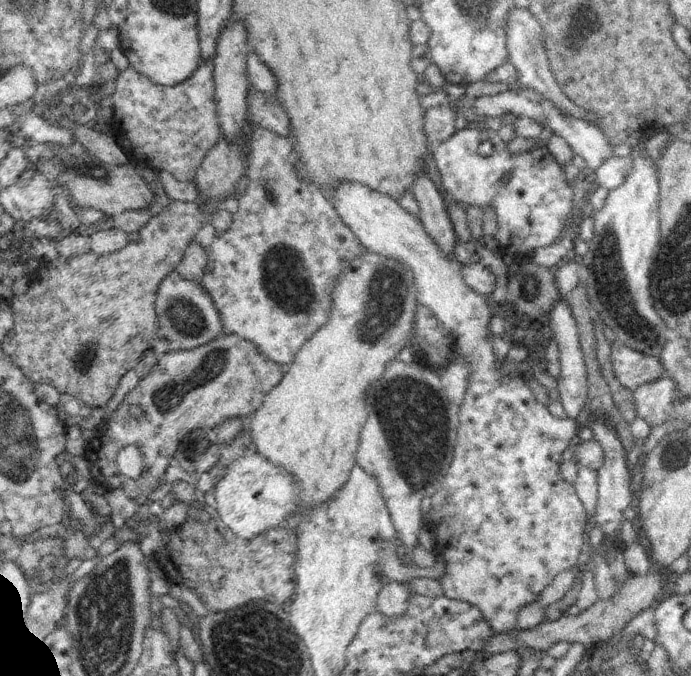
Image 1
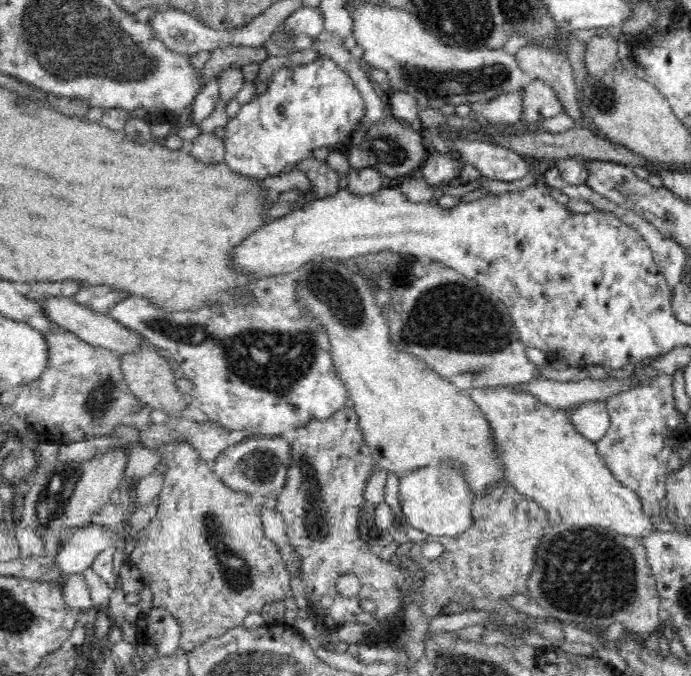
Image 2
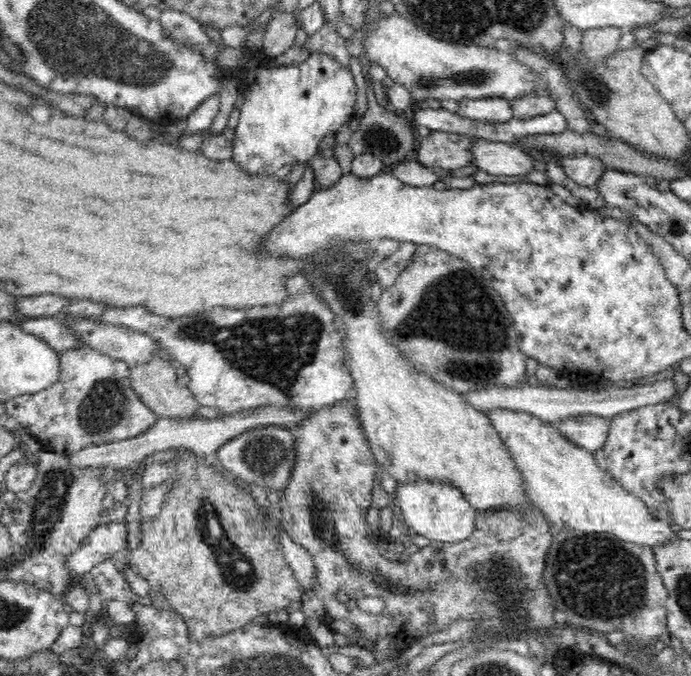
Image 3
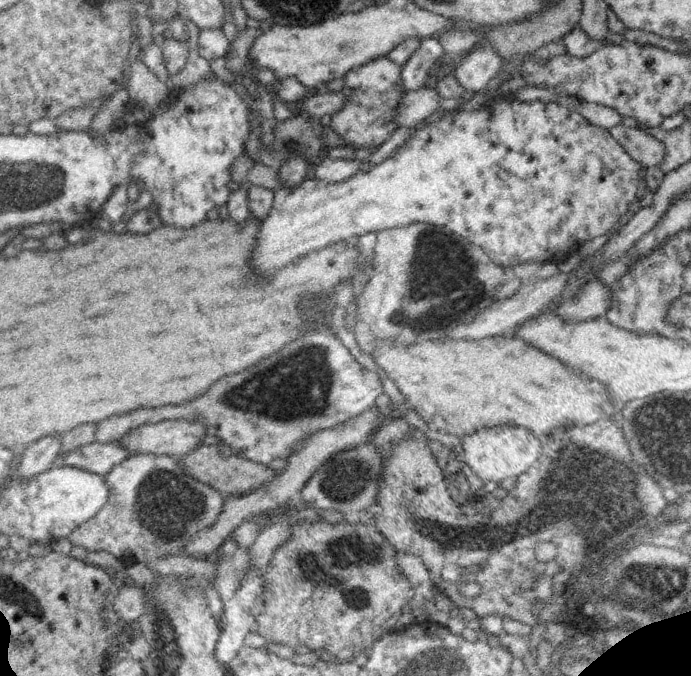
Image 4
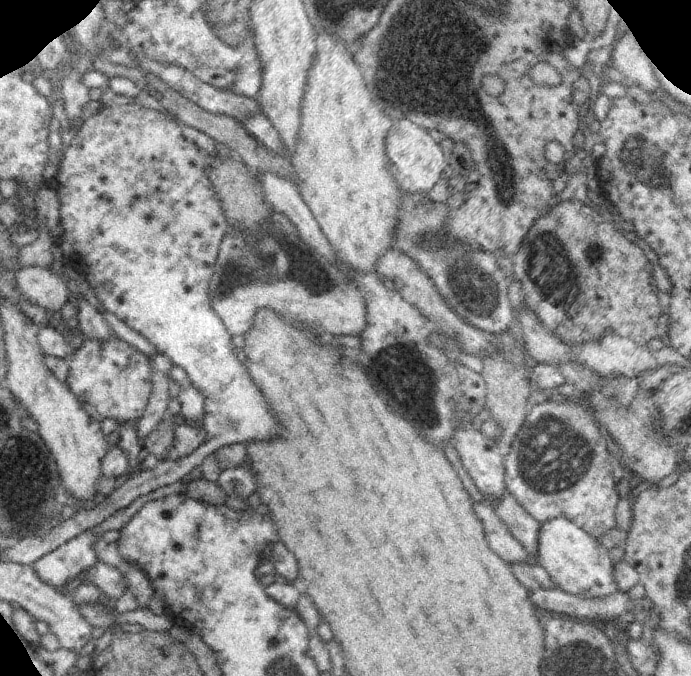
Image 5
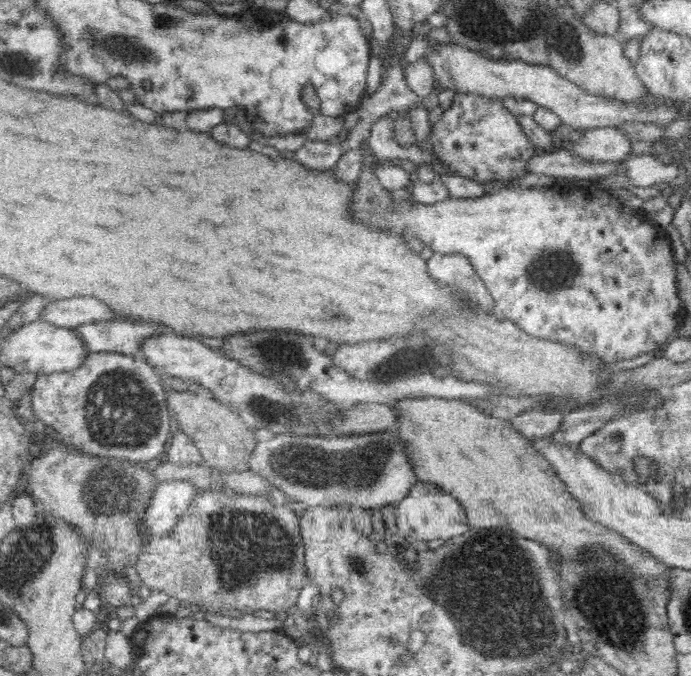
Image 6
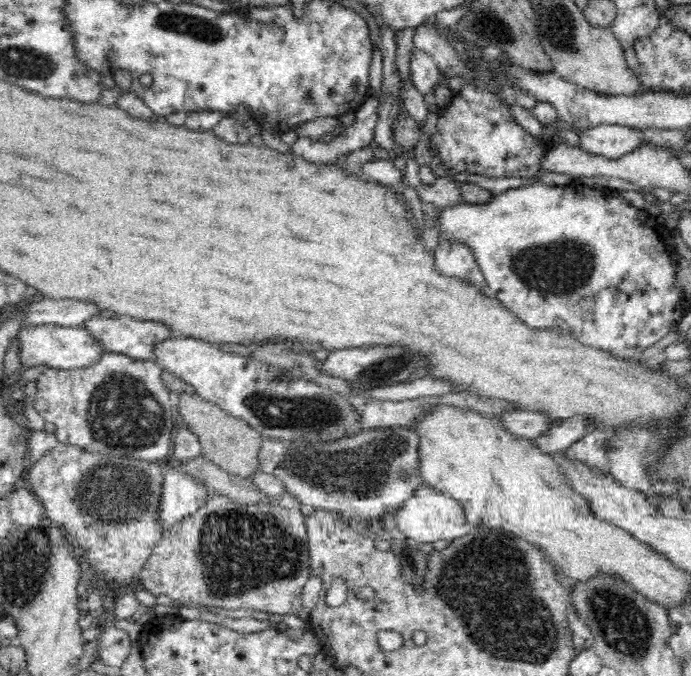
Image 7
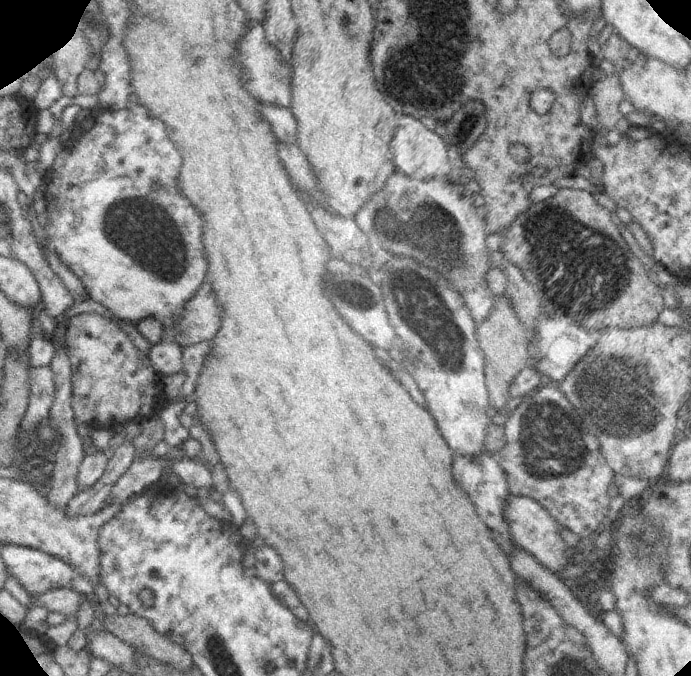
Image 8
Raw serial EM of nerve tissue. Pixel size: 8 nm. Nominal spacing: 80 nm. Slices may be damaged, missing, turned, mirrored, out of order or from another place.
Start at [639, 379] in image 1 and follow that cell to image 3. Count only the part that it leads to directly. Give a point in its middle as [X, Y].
[497, 111]

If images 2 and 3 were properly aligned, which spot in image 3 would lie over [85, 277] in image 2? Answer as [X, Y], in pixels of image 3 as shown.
[91, 286]

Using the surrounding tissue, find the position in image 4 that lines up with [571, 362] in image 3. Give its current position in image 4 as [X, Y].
[549, 246]

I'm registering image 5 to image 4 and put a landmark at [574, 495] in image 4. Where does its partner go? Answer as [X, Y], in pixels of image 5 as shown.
[432, 75]

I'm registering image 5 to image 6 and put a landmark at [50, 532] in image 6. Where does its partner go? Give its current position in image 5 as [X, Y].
[690, 417]

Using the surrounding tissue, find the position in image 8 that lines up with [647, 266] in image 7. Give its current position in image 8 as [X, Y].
[86, 168]

